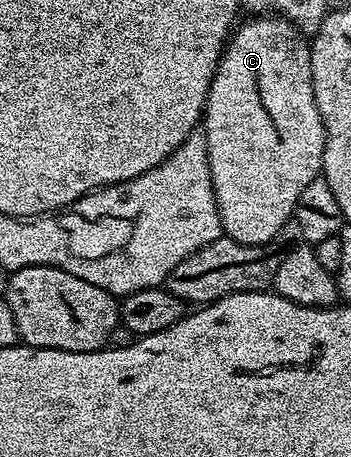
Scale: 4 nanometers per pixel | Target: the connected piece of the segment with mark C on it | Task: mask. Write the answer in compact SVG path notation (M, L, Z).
M253 16L250 19L250 22L242 21L232 31L225 49L221 51L205 101L203 133L207 140L211 184L224 237L258 246L270 242L283 224L291 221L303 188L321 174L325 122L315 104L310 39L283 17Z

